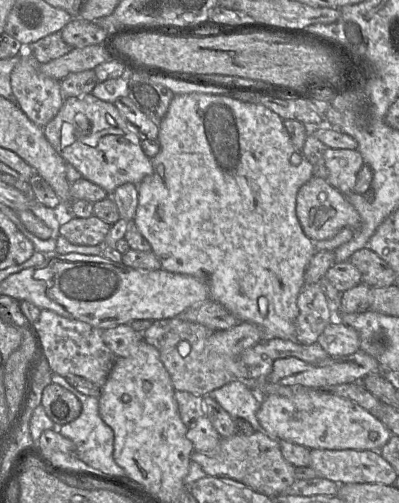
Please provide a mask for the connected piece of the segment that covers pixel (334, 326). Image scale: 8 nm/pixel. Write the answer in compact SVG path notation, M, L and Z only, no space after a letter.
M336 319L325 327L319 335L317 343L330 357L343 357L360 350L358 333Z

